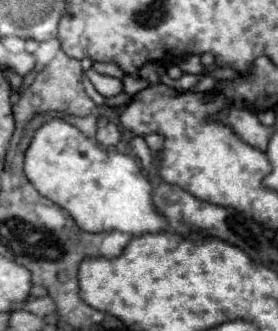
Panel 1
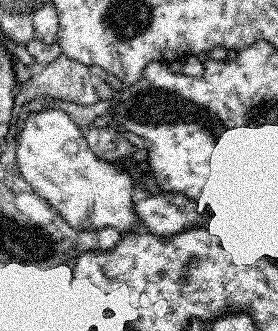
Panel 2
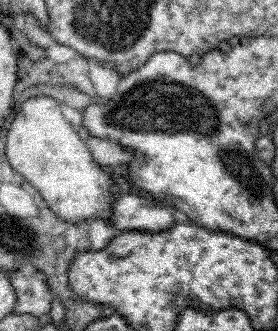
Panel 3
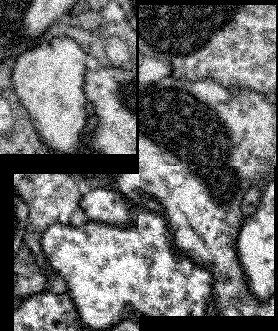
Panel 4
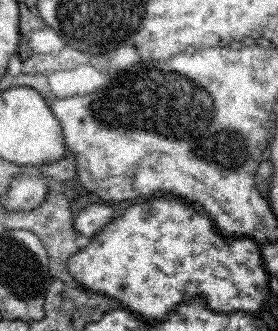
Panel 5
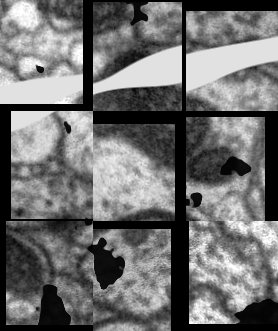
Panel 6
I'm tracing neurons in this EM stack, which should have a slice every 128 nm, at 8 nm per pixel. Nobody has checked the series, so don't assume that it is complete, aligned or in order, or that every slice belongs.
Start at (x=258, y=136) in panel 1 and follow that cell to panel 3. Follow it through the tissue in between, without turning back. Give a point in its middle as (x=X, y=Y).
(x=266, y=149)

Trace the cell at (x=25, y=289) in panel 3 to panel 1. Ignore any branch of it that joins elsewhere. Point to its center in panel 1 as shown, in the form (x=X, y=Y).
(x=39, y=306)

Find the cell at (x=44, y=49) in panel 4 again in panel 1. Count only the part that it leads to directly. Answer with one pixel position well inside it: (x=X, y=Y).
(x=103, y=191)

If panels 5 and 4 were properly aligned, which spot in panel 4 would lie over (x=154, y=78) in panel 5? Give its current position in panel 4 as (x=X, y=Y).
(x=188, y=98)

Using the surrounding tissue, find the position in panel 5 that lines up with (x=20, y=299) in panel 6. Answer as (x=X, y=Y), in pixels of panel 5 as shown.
(x=12, y=296)

